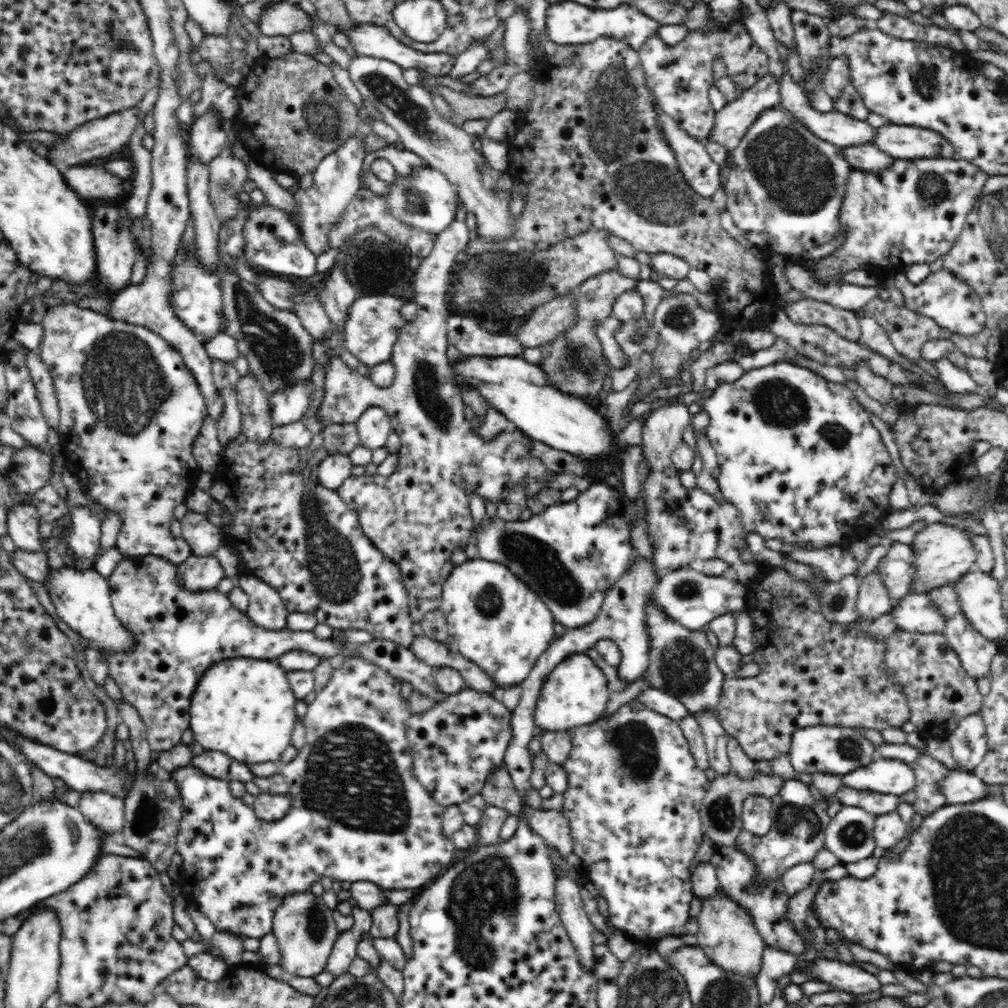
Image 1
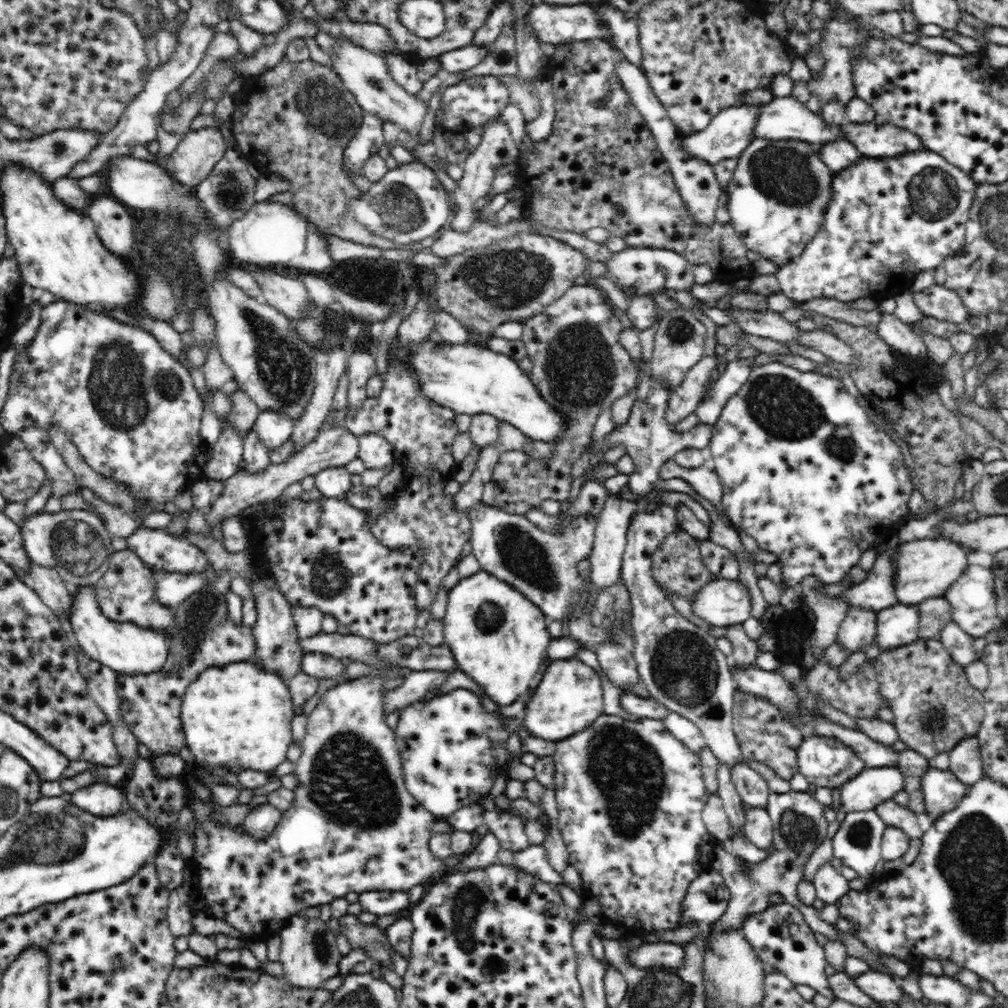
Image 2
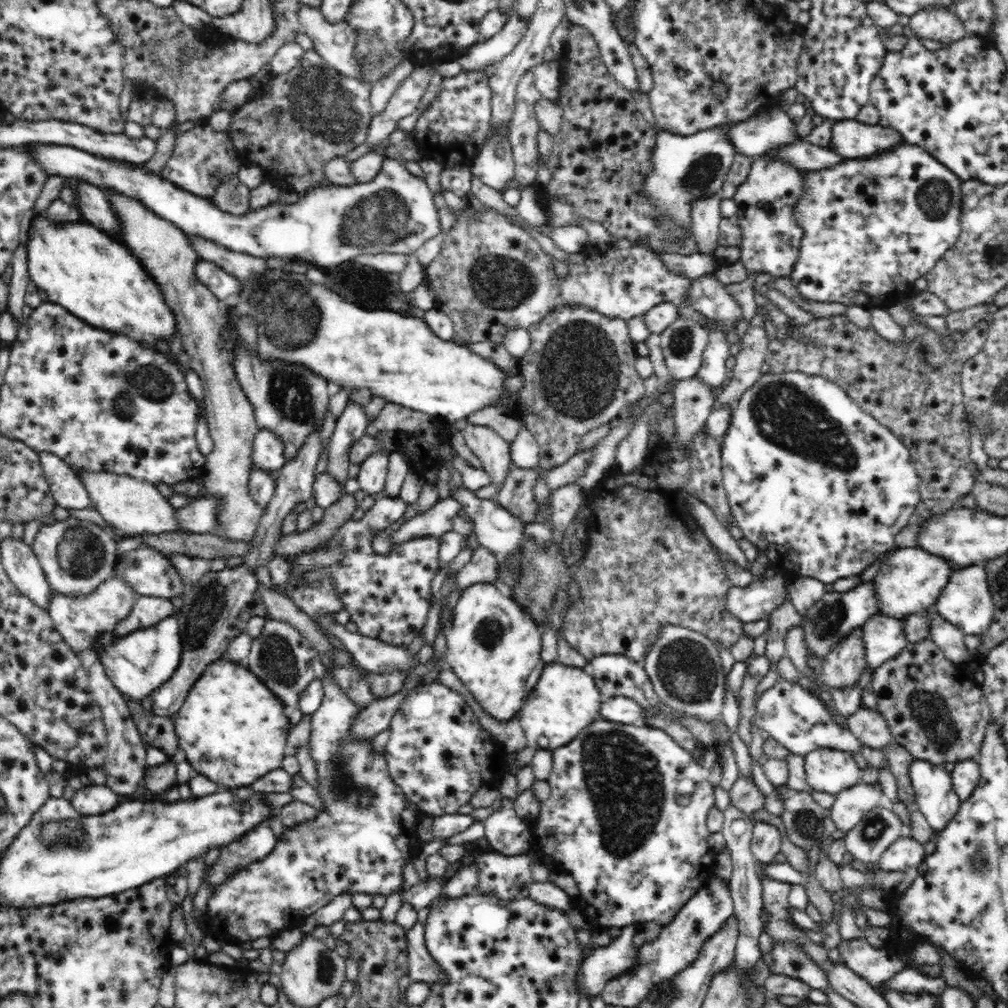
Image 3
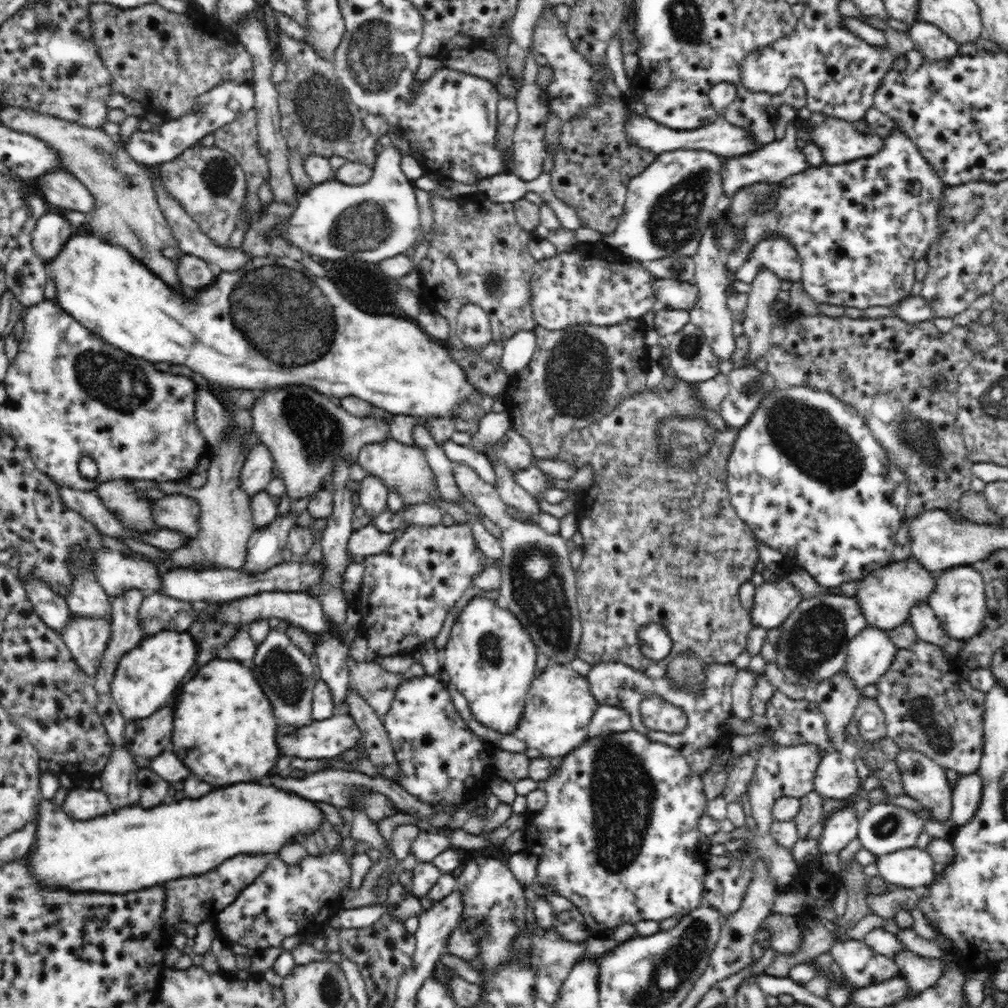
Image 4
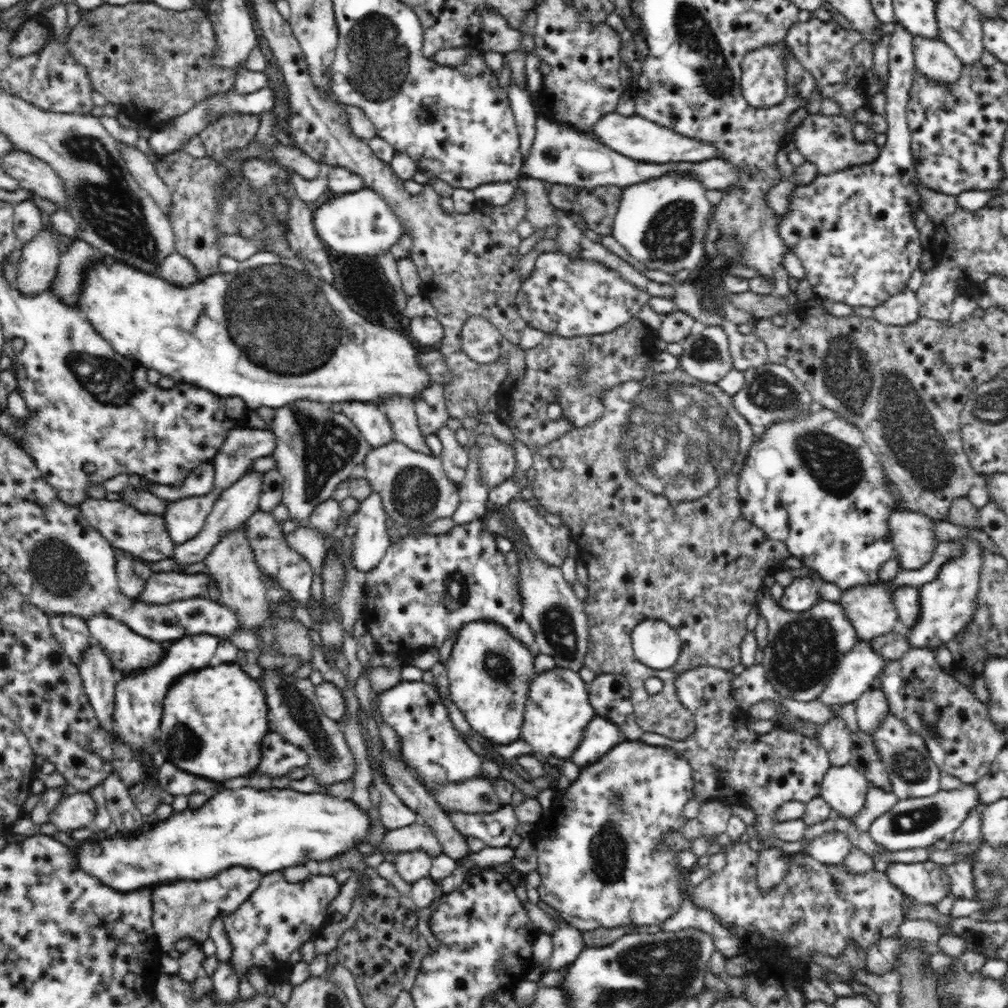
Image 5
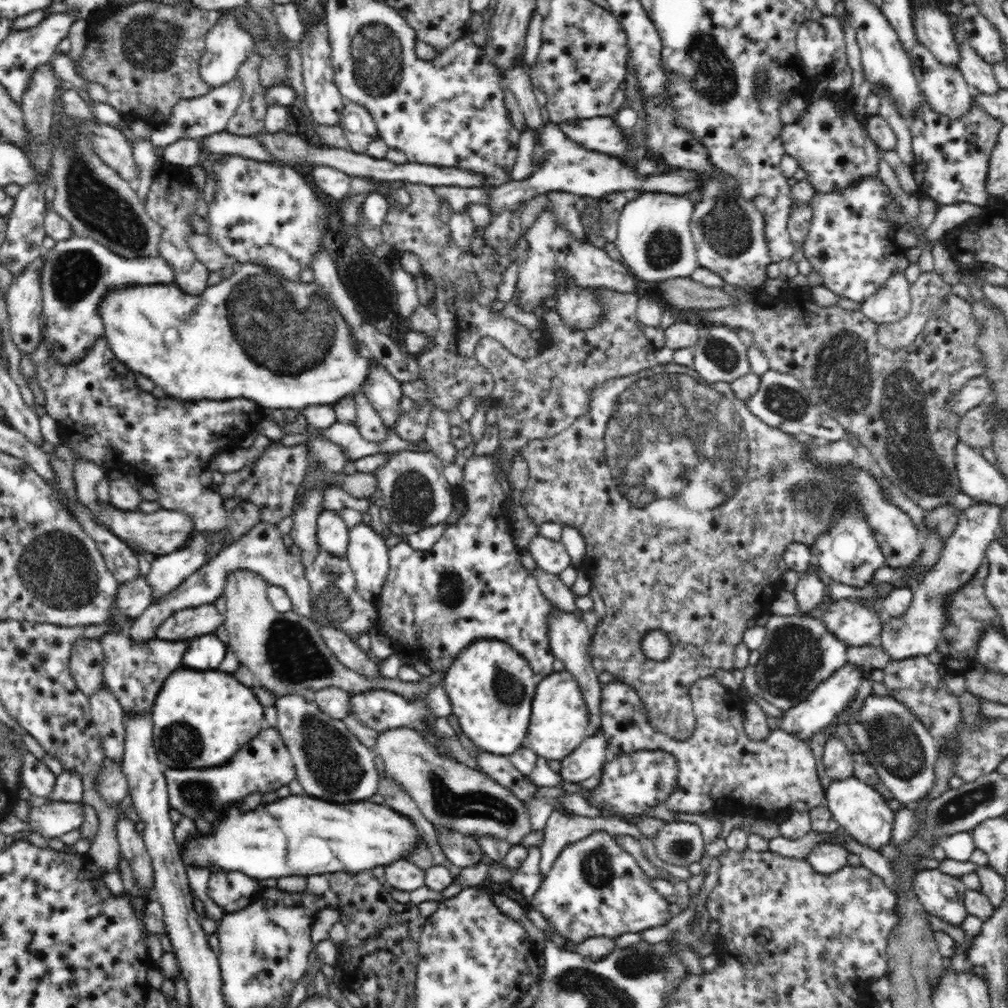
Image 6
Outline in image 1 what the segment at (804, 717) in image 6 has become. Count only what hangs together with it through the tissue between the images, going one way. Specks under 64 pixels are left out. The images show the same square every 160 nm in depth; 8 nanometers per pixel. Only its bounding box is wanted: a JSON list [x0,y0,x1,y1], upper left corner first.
[893,592,946,634]

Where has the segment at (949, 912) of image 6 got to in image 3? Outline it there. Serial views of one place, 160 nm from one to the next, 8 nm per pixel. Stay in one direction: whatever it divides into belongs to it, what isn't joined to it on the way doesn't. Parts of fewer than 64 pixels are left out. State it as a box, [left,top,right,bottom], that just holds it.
[879,834,926,872]

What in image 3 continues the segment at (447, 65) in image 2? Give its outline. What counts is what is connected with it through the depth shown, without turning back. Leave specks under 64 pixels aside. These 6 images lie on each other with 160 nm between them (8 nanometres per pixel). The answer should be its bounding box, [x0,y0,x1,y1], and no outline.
[458,13,529,71]

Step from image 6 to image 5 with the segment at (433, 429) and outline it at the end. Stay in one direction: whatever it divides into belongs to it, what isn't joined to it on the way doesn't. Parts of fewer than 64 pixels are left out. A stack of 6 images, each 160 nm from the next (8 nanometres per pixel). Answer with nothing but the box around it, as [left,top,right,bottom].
[436,425,469,484]

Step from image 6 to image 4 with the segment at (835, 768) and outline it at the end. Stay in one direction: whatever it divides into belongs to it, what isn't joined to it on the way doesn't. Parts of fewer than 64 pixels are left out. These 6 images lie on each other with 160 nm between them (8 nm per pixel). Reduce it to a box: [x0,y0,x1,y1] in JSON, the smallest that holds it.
[805,670,861,752]

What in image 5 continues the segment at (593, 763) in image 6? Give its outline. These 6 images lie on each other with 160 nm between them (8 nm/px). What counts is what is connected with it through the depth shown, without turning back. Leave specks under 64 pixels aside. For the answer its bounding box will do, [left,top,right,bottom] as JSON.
[569,715,623,768]

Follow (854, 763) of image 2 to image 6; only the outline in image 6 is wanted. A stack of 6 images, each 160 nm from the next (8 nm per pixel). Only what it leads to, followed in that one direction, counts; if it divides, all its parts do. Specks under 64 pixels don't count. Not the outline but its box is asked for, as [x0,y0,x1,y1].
[825,776,894,848]

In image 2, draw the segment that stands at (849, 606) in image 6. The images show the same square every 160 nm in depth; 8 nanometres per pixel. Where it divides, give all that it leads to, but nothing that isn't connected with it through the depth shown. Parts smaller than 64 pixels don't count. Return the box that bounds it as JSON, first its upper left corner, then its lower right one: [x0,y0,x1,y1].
[893,534,972,606]

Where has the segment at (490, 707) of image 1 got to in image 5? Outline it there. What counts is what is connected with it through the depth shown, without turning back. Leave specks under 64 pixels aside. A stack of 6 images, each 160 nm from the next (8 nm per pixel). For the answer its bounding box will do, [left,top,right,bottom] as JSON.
[375,681,481,795]

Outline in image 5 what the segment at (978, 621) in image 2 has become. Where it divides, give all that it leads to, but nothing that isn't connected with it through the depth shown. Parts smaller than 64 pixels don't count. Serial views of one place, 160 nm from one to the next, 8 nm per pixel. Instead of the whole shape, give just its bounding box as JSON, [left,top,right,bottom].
[900,537,987,651]

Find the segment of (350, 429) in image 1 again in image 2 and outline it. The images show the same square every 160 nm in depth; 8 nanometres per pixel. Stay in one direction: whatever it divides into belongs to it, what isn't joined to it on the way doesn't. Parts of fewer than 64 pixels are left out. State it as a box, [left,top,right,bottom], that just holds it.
[204,423,359,540]

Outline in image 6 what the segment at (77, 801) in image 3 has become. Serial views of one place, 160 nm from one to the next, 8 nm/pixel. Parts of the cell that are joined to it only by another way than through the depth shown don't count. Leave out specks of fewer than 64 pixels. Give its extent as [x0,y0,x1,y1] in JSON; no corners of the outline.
[26,801,84,838]

